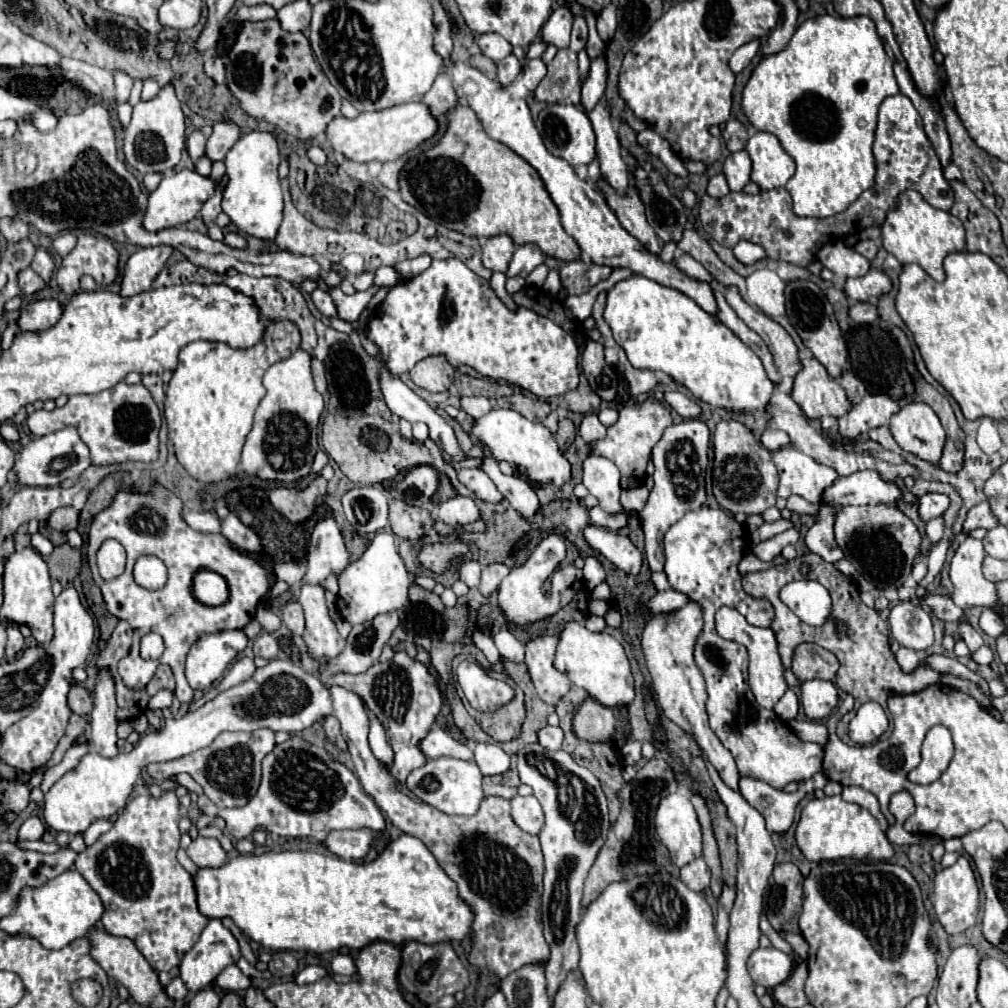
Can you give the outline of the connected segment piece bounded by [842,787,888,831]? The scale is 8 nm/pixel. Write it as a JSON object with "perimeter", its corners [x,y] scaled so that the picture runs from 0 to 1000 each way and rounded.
{"perimeter":[[[837,781],[835,793],[841,795],[841,797],[849,797],[849,799],[861,803],[861,805],[873,814],[873,820],[875,820],[877,824],[881,824],[881,814],[879,814],[879,811],[873,807],[873,799],[871,799],[871,795],[869,795],[869,791],[867,791],[865,787],[857,785],[855,781]]]}

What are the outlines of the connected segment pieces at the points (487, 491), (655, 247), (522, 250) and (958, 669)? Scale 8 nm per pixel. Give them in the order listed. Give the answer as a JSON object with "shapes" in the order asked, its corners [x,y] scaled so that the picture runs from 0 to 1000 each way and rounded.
{"shapes":[[[[456,465],[454,467],[454,477],[458,481],[462,481],[468,489],[472,489],[472,493],[476,493],[478,497],[494,499],[494,497],[500,495],[498,489],[488,479],[488,475],[476,465]]],[[[599,178],[595,180],[595,189],[601,195],[601,201],[605,203],[605,207],[611,211],[615,223],[627,233],[631,235],[645,251],[655,253],[657,243],[649,231],[649,227],[643,223],[641,213],[639,213],[639,203],[633,197],[633,189],[629,186],[625,186],[623,193],[613,193]]],[[[518,243],[512,245],[512,251],[506,259],[506,265],[502,269],[502,275],[524,275],[530,265],[534,265],[540,259],[540,251],[532,243]]],[[[923,650],[923,652],[921,652],[921,658],[923,658],[923,662],[929,664],[931,668],[946,668],[946,670],[950,670],[950,672],[956,672],[956,674],[962,674],[962,676],[970,678],[970,680],[974,682],[974,686],[982,691],[980,678],[978,678],[972,670],[964,668],[960,662],[956,662],[954,658],[950,658],[948,654],[942,654],[942,652],[937,652],[937,650]]]]}

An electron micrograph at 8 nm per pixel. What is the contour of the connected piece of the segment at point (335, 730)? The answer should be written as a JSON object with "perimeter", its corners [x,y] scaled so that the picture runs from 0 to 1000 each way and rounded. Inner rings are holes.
{"perimeter":[[[327,709],[327,711],[323,711],[323,713],[321,713],[321,725],[323,725],[325,733],[327,733],[329,737],[333,737],[339,745],[343,745],[343,743],[345,743],[345,739],[343,739],[343,735],[341,735],[341,731],[337,731],[337,719],[335,719],[335,713],[333,713],[331,709]]]}

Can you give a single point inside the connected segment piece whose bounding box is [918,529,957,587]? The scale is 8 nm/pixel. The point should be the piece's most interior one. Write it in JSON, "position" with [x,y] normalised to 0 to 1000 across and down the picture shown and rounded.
{"position":[930,553]}

